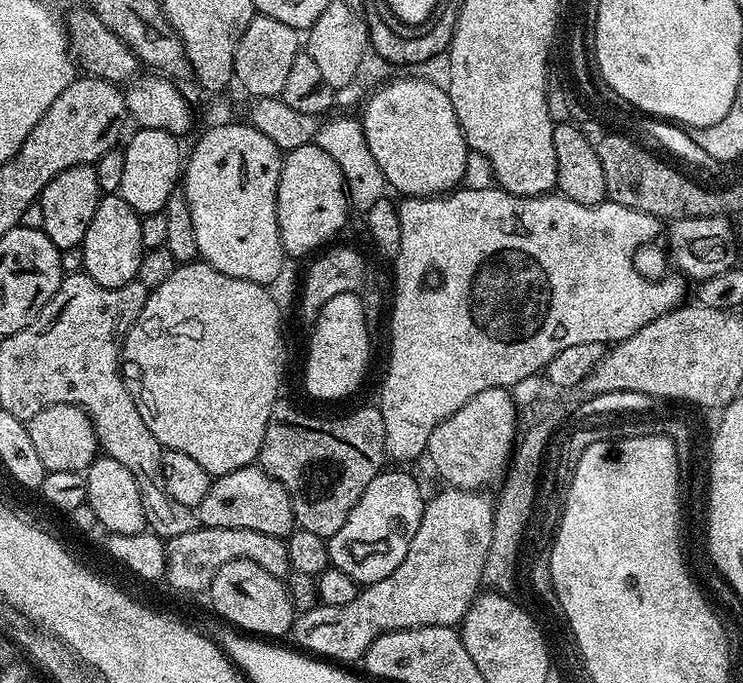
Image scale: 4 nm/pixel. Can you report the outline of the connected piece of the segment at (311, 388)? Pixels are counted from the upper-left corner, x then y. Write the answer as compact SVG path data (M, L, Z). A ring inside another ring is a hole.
M347 292L330 298L311 321L310 328L312 337L308 340L308 361L304 364L305 390L316 400L340 400L350 395L364 380L368 351L372 348L361 297Z

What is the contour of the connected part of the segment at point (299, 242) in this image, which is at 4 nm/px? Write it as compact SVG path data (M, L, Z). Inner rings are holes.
M315 142L298 146L283 157L276 209L282 246L289 257L323 249L329 243L327 240L347 222L350 207L342 170Z

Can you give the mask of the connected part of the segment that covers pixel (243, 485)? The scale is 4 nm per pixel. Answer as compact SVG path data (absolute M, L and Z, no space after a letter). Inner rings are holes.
M259 466L230 470L215 477L210 490L206 490L206 498L202 498L200 503L198 520L205 528L242 526L246 530L262 530L262 534L274 534L281 538L291 536L297 527L286 490Z

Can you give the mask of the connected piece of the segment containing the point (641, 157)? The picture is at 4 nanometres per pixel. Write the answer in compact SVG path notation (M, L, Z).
M596 124L579 126L584 136L594 146L594 154L598 154L598 162L602 162L602 174L606 178L607 199L613 200L627 208L645 212L669 222L676 219L710 218L711 216L725 216L726 210L722 204L714 204L708 198L707 183L699 179L691 180L683 176L679 167L673 166L667 159L661 158L655 151L635 144L628 136L619 131L607 135L600 131Z

